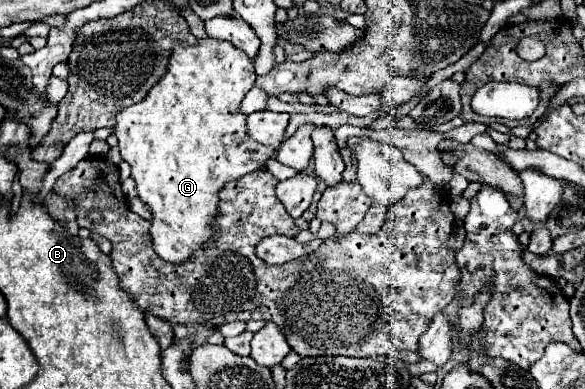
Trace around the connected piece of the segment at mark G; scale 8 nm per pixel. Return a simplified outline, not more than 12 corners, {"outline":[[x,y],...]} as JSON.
{"outline":[[178,45],[116,137],[156,253],[184,263],[218,191],[276,157],[252,61]]}

